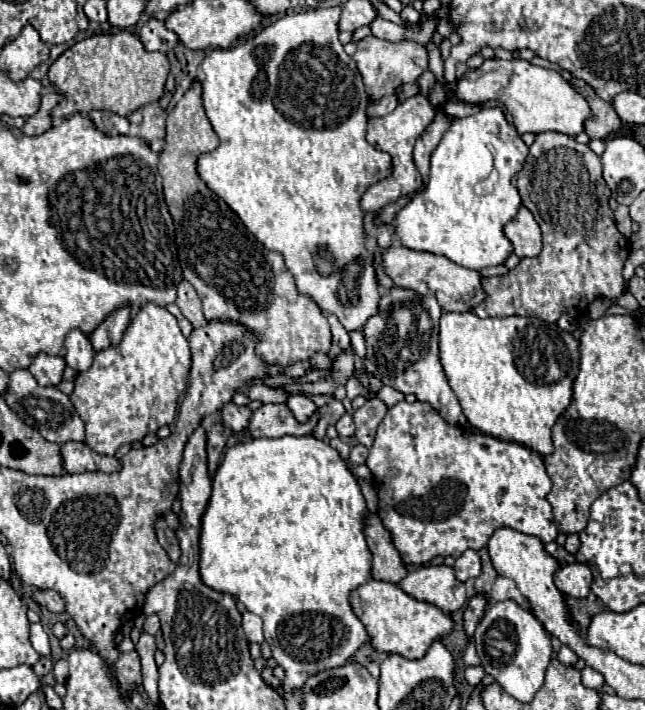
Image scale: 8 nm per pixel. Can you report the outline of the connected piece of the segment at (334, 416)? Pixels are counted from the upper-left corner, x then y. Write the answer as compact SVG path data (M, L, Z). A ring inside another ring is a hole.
M331 400L331 402L327 402L325 406L321 406L321 408L319 408L319 422L317 422L315 430L313 430L313 436L319 438L319 440L323 440L327 428L329 428L329 426L335 426L337 420L339 420L343 414L345 414L345 408L343 408L343 404L341 404L339 400Z

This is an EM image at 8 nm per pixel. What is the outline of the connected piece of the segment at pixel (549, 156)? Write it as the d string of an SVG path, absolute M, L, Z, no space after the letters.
M541 132L541 134L535 136L535 142L531 144L529 154L527 154L527 158L525 158L523 170L517 174L515 186L517 186L517 190L519 190L519 194L521 194L523 206L529 208L529 210L533 212L533 216L535 216L535 220L537 220L537 224L539 224L539 228L541 228L541 232L543 232L543 250L541 250L541 254L535 256L535 258L523 258L513 270L509 270L509 272L503 274L503 276L483 278L483 280L481 280L481 286L483 286L483 290L485 290L485 300L483 300L481 304L477 304L475 308L471 308L471 312L475 312L479 318L489 318L489 316L513 316L513 314L517 314L517 316L537 316L537 318L541 318L541 320L545 320L545 322L549 322L549 324L555 324L555 322L559 320L561 314L569 314L571 318L581 318L581 316L585 316L585 314L587 314L587 306L589 306L595 298L599 298L599 296L603 296L603 298L619 298L619 296L625 292L625 290L623 290L623 276L621 276L621 272L623 272L623 264L625 264L625 260L627 260L627 256L629 256L629 246L627 246L625 236L617 230L613 212L609 210L609 204L607 204L607 200L609 200L609 188L607 188L607 184L605 184L605 180L603 180L603 176L601 176L601 170L603 170L601 158L599 158L589 146L577 144L571 136L565 136L565 134L559 134L559 132Z

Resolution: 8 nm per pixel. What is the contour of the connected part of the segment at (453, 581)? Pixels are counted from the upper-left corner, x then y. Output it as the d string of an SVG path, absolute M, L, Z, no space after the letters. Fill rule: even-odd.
M421 566L411 570L399 588L415 600L437 606L445 614L453 614L467 602L465 584L459 582L449 566Z

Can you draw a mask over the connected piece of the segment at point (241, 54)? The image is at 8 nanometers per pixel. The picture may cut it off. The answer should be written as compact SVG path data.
M325 8L325 10L309 10L309 12L297 12L297 14L287 14L279 18L277 22L269 24L263 28L259 34L253 38L247 38L239 46L221 50L213 48L205 58L203 58L203 106L207 112L207 118L217 132L221 144L209 152L209 154L199 154L197 158L197 172L201 180L207 184L209 190L213 190L221 200L227 202L227 206L241 218L241 222L247 226L247 230L269 250L281 252L285 258L285 266L297 280L297 290L303 294L309 294L321 310L331 312L339 318L339 322L347 330L361 330L367 322L369 316L377 314L377 302L379 302L379 292L377 292L377 278L375 278L375 268L373 268L373 254L367 252L365 248L365 236L363 236L363 210L359 206L359 200L365 192L367 186L383 180L385 176L391 174L391 156L387 152L381 152L373 148L365 140L365 128L367 128L367 116L365 108L369 104L369 98L365 94L363 84L359 84L357 78L357 66L351 56L345 54L343 46L337 40L337 24L339 24L339 14L341 8Z

